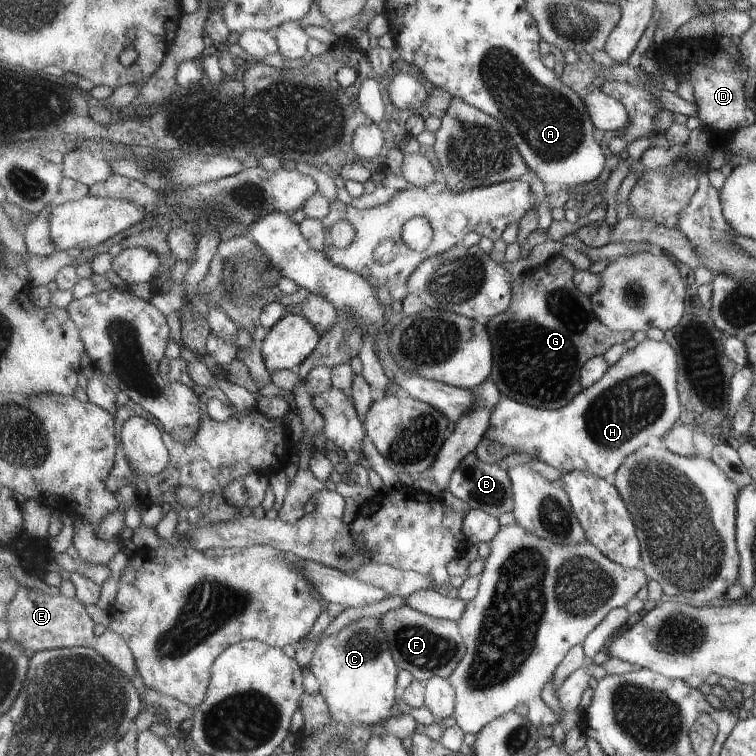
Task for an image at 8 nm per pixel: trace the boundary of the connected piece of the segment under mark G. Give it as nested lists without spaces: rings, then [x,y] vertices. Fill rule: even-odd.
[[[557,253],[554,260],[530,270],[523,269],[520,275],[516,275],[512,284],[511,308],[492,318],[487,326],[489,336],[493,336],[493,376],[489,376],[488,380],[497,384],[502,396],[521,400],[523,404],[535,408],[561,410],[583,392],[579,384],[583,365],[595,356],[603,356],[611,346],[633,338],[632,332],[613,332],[597,318],[591,297],[581,292],[573,282],[575,272],[577,268]]]

